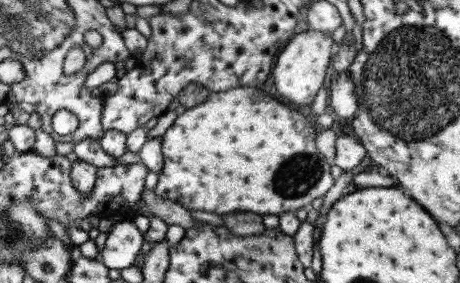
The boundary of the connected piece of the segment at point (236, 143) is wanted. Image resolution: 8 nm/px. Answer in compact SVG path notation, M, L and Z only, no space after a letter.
M250 87L228 89L222 93L210 92L208 99L192 109L186 108L182 115L161 136L163 167L153 193L169 199L186 209L232 213L252 211L258 215L275 215L307 208L311 201L323 197L333 185L330 165L314 147L314 137L319 130L310 116L288 109L272 97L260 97Z

